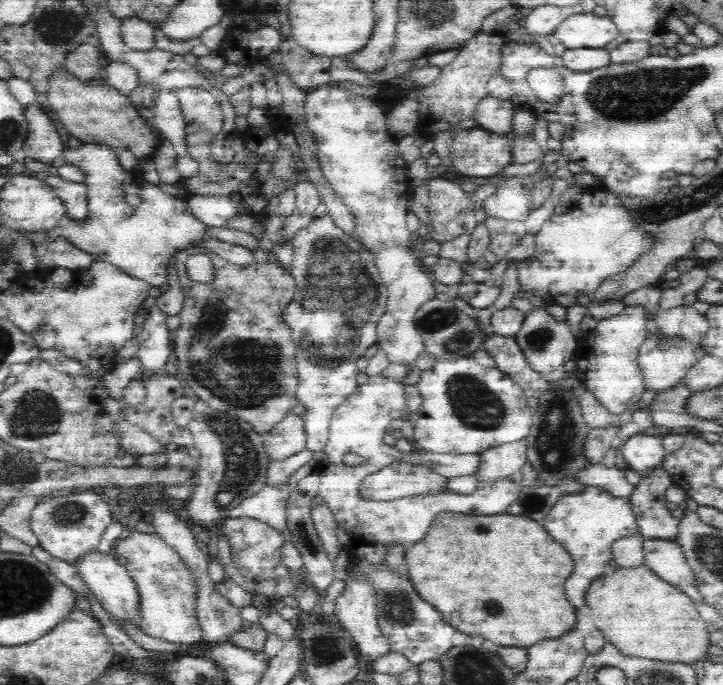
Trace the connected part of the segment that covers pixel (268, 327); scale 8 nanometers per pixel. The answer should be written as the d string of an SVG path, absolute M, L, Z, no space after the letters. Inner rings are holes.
M202 246L186 248L176 254L174 268L180 280L180 288L184 292L184 306L180 310L180 328L174 334L174 352L178 360L178 376L180 380L196 392L196 400L202 400L210 408L218 412L226 412L230 416L240 418L250 424L256 434L264 436L278 426L290 410L298 404L298 354L296 344L292 340L292 328L284 322L284 308L292 304L296 296L296 280L284 268L276 266L274 258L266 262L250 262L246 266L232 264L210 252ZM194 254L206 254L212 258L214 278L212 282L194 282L186 272L188 258Z

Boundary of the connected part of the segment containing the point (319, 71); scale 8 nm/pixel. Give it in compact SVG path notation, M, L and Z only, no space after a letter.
M290 36L288 40L282 38L280 50L282 60L284 60L284 68L286 72L292 76L292 82L300 88L300 90L308 90L308 88L326 88L328 80L330 80L330 58L324 56L314 56L312 52L308 52L306 48L298 46L296 40Z

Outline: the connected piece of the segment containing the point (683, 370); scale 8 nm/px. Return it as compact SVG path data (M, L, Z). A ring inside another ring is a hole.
M662 332L650 334L638 352L638 368L644 376L644 388L652 392L668 392L680 380L688 376L694 364L706 356L706 350L698 344L682 340L678 336L668 338ZM658 340L674 342L670 350L660 350Z

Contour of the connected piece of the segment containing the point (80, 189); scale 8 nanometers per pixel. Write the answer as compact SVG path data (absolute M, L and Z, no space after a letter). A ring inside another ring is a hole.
M52 174L44 182L48 182L52 186L52 190L60 196L60 200L64 200L66 216L72 218L72 222L80 224L80 222L88 220L88 188L86 188L86 184L68 182L68 180L62 180L60 176L52 176Z

